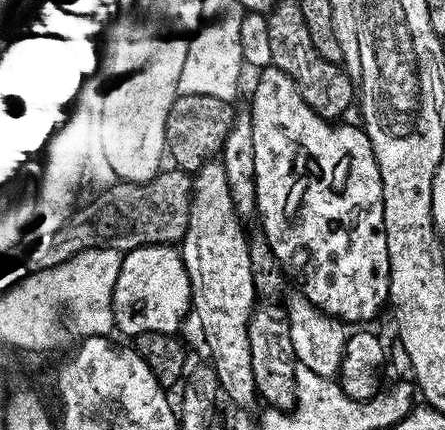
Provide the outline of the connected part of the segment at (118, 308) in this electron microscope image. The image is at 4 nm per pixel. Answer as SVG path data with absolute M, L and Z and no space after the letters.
M167 243L136 247L120 260L120 273L112 299L115 330L135 337L147 331L176 335L180 322L193 310L192 282L179 250Z

